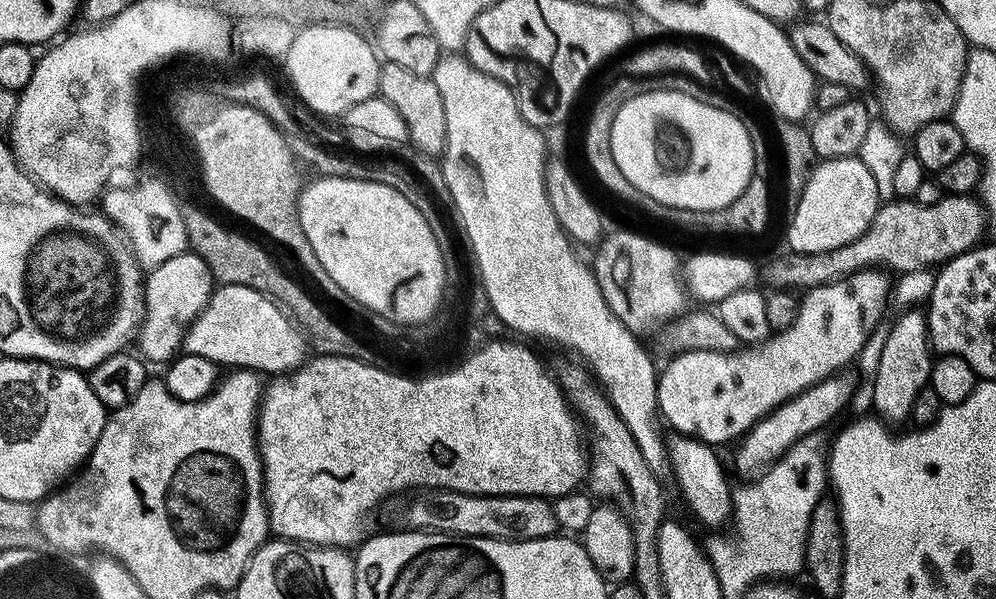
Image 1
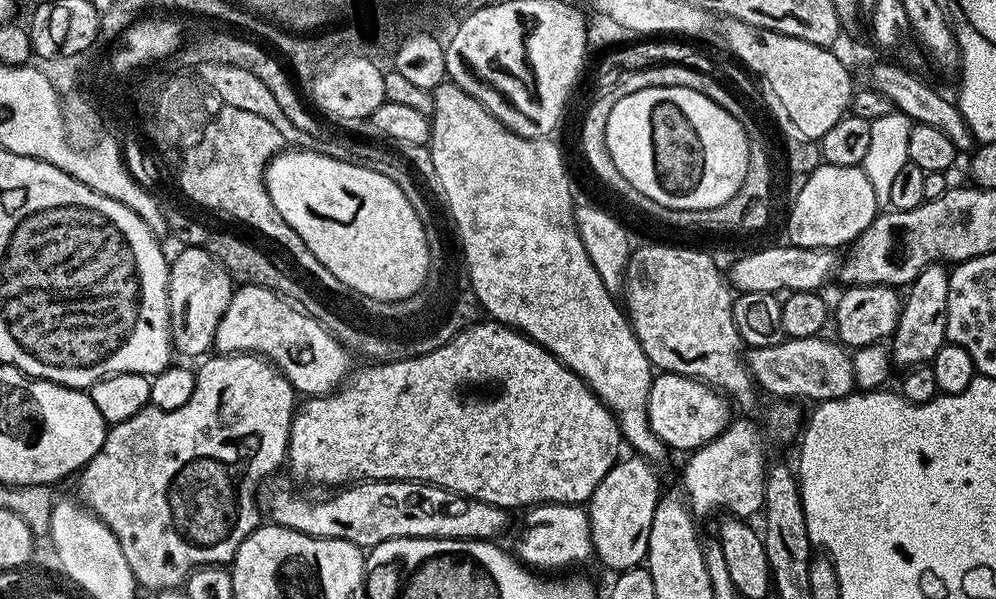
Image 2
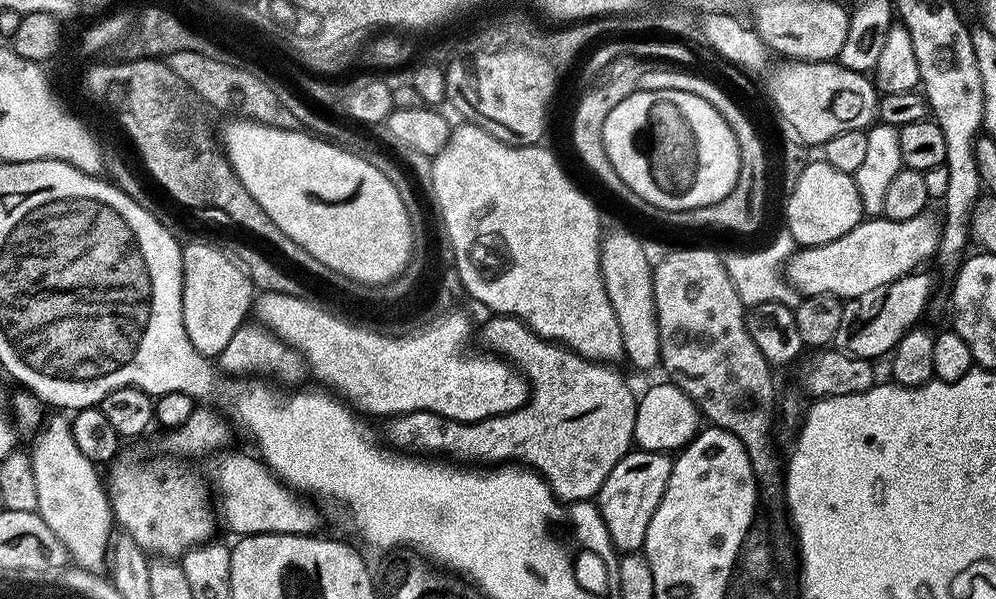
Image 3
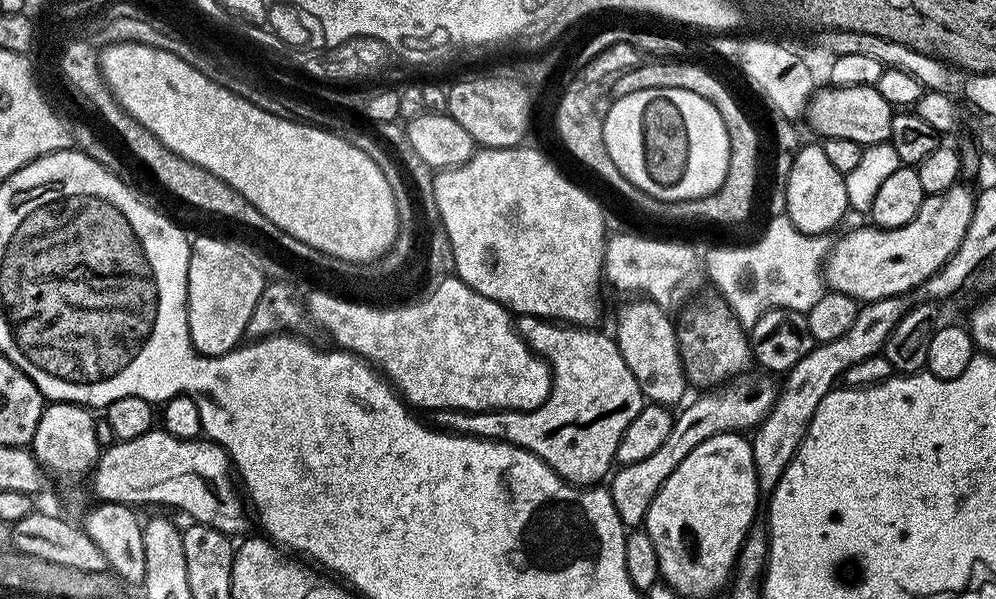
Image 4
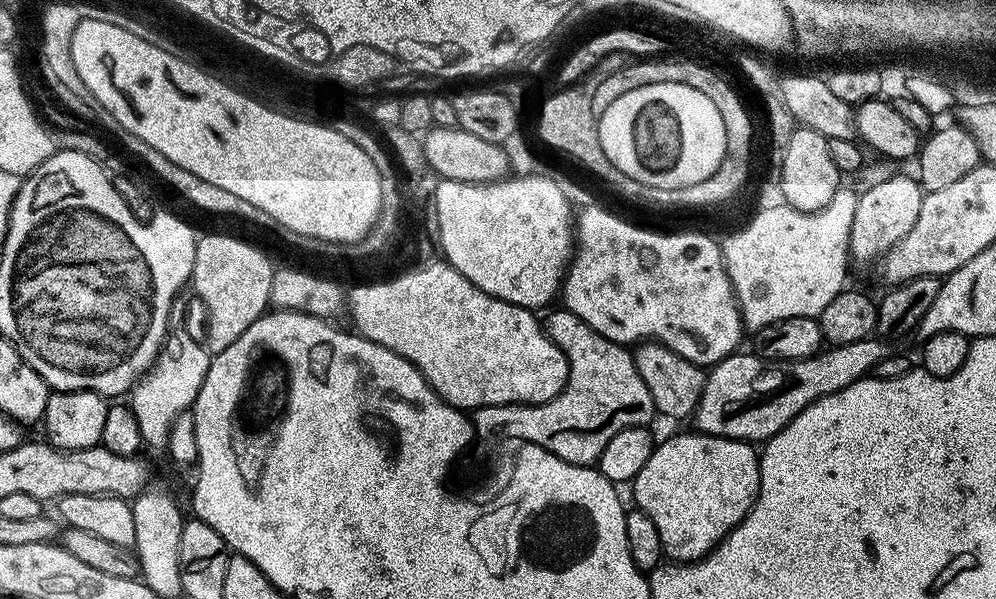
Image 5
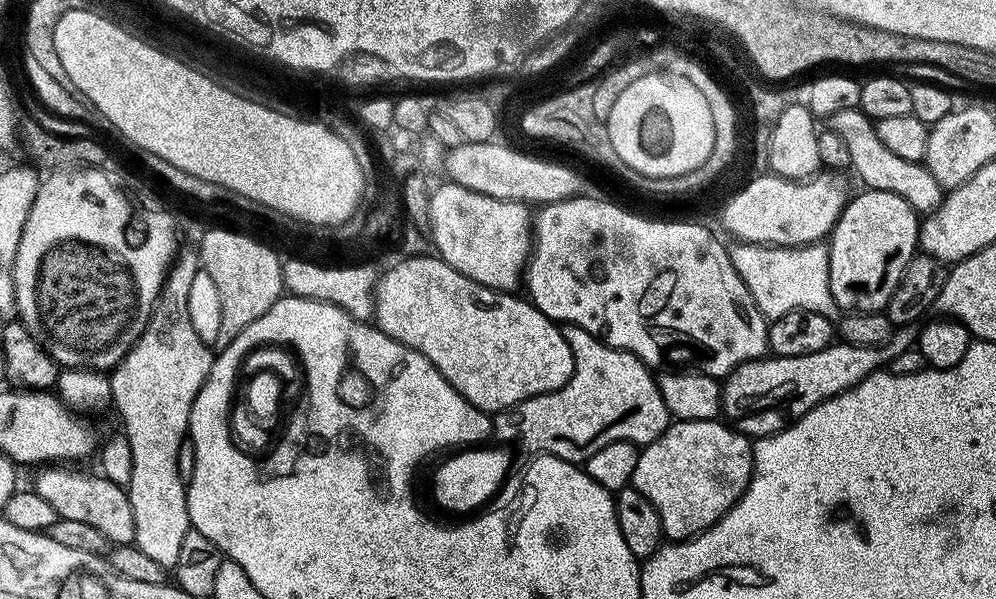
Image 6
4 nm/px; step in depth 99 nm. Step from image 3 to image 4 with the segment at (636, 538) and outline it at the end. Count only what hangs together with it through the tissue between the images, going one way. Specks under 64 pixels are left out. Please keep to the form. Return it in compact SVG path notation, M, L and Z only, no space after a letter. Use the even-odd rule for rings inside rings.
M759 375L736 376L729 384L721 383L697 395L700 396L697 400L688 400L679 409L681 412L675 413L670 434L666 434L666 442L662 442L662 446L658 446L658 450L654 450L650 458L642 458L642 462L617 467L611 473L610 491L614 498L614 510L618 510L618 518L625 526L643 525L654 494L658 494L662 482L674 472L678 462L682 462L682 458L686 458L686 454L694 450L694 446L723 432L744 434L747 433L747 428L755 430L760 427L776 402L778 384L777 381L772 381L775 379L771 375Z

